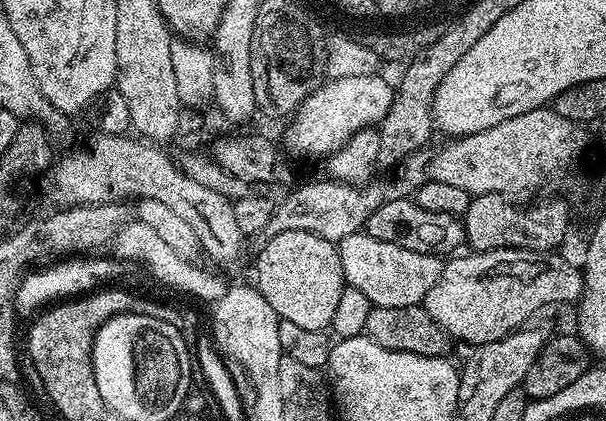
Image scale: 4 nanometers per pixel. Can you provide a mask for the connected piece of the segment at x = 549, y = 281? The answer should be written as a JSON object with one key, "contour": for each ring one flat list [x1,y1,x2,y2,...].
{"contour":[[478,250,467,253,468,254,461,253,459,256,449,257,447,261,441,265,438,280,434,286,430,288,428,295,424,297,422,305,426,313,446,331,449,339,456,341,457,338,460,342,469,342,469,347,475,348,487,342,498,340,507,334,513,334,515,330,521,329,525,324,531,323,533,319,535,319,532,317,534,317,539,310,544,310,547,306,568,306,571,302,573,305,579,303,580,298,584,295,584,275,581,267,579,265,571,266,571,264,560,255,560,252,548,253,539,250]]}

